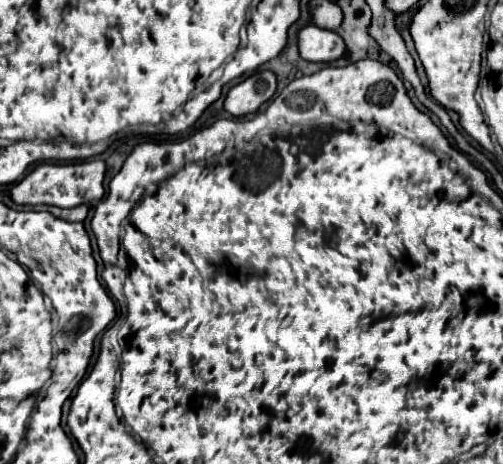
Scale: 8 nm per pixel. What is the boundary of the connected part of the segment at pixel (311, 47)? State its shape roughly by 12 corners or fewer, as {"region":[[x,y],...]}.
{"region":[[307,25],[299,31],[305,61],[331,63],[345,43],[335,31]]}

